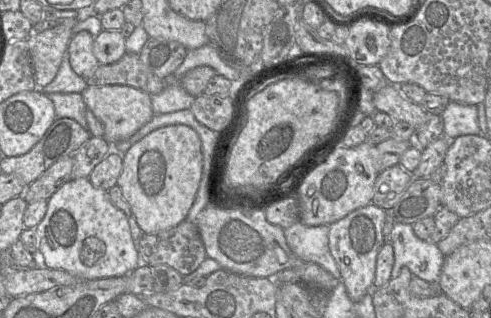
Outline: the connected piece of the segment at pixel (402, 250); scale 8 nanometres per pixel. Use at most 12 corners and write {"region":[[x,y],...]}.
{"region":[[410,224],[391,231],[394,264],[430,284],[438,284],[445,256],[419,239]]}

